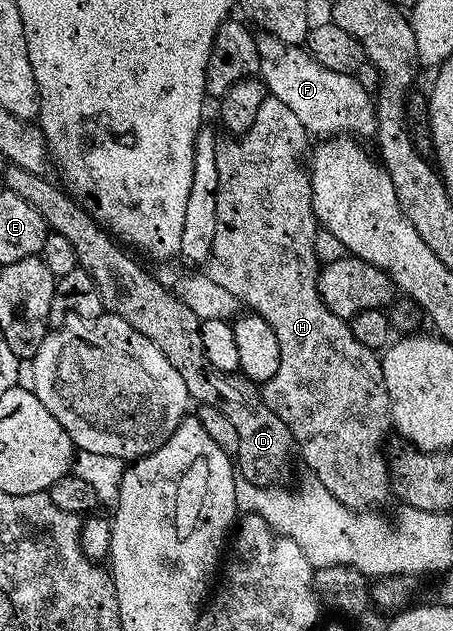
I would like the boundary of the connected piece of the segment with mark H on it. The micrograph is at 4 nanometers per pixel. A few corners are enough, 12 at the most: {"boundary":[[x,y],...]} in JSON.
{"boundary":[[309,133],[217,154],[205,271],[277,334],[262,403],[347,508],[393,496],[376,349],[319,296]]}

